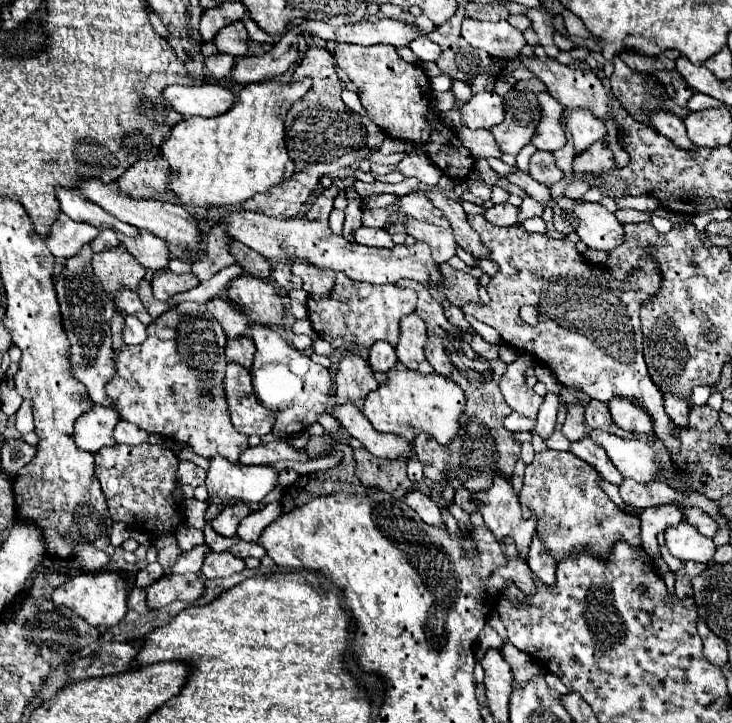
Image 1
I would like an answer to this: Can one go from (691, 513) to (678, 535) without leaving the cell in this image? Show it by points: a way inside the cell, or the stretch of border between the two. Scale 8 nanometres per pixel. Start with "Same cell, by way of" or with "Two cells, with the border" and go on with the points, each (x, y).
Two cells, with the border (686, 521), (688, 522), (688, 524), (690, 524), (690, 526), (693, 526), (700, 534), (702, 534), (702, 536), (707, 536), (708, 538), (712, 539)

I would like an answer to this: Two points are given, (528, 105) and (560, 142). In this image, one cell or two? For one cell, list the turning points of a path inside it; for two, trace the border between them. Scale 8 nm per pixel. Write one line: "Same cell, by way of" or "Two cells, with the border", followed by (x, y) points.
Two cells, with the border (531, 142), (532, 138), (534, 137), (534, 134), (537, 132), (538, 126), (540, 125), (542, 119), (542, 107), (538, 102), (537, 95)

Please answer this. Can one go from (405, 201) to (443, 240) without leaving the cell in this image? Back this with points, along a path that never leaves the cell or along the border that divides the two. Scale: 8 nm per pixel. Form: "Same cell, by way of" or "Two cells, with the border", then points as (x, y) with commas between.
Two cells, with the border (405, 218), (415, 218), (416, 220), (421, 220), (422, 222), (429, 222), (430, 224), (435, 224), (436, 226), (441, 226), (442, 228), (449, 229)

